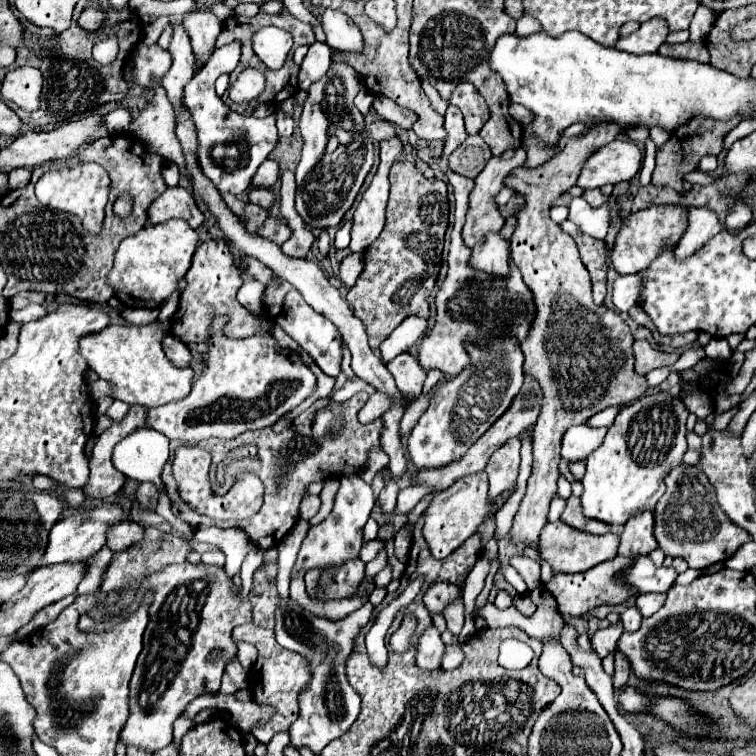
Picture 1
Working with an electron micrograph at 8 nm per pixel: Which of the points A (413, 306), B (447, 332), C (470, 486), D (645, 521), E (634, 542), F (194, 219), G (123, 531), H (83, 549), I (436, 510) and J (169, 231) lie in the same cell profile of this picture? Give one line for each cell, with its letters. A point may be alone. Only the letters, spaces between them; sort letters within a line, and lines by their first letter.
A
B
C I
D E
F
G
H
J

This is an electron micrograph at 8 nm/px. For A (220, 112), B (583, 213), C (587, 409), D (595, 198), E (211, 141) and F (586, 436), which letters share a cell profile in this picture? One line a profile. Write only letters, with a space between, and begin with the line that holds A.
A E
B
C
D
F

